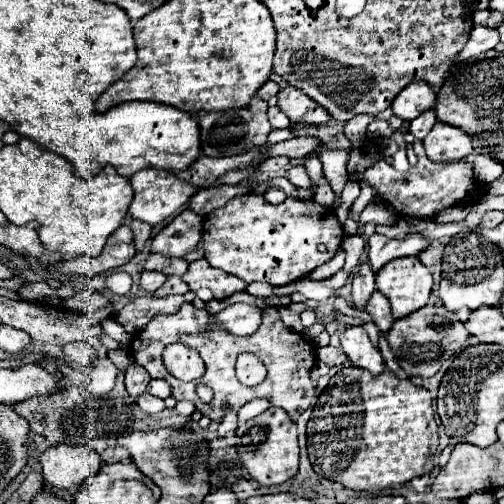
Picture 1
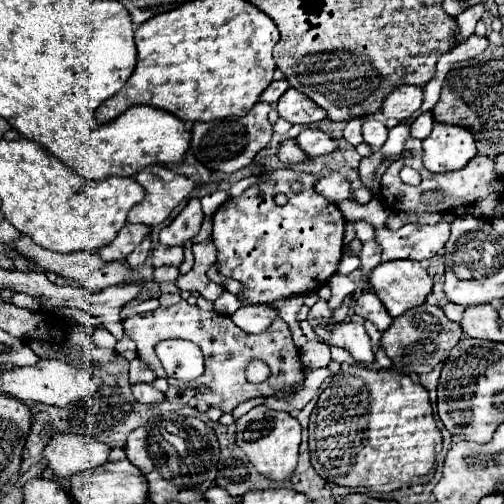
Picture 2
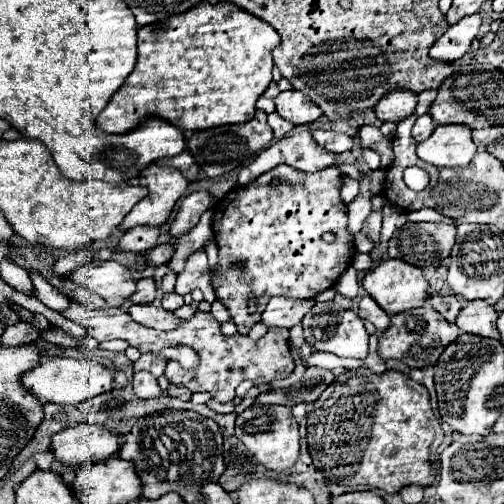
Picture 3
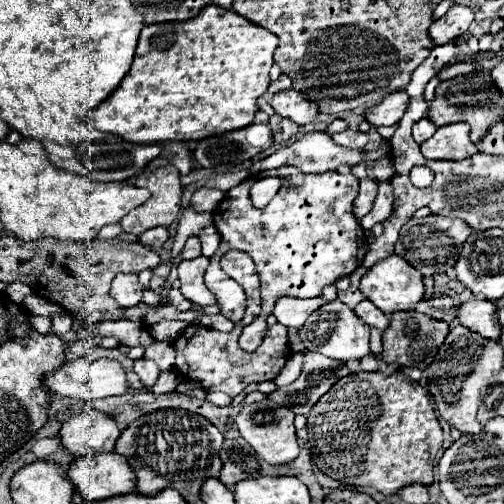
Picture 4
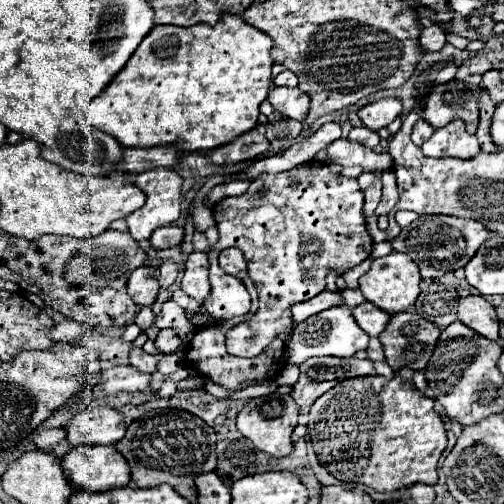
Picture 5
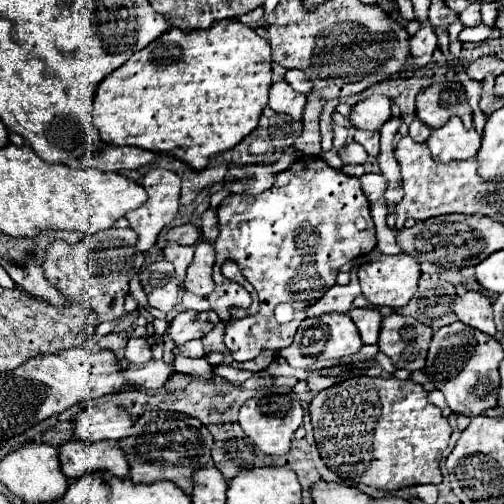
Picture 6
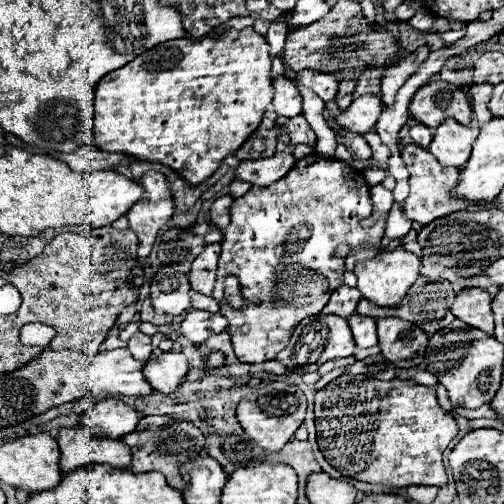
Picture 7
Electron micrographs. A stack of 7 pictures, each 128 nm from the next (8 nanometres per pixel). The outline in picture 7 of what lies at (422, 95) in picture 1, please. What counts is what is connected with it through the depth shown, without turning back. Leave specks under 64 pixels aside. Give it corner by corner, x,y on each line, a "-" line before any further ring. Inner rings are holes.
366,94
366,96
356,98
348,106
348,110
338,114
336,120
342,128
356,132
356,134
364,134
376,126
376,120
380,118
382,110
384,110
384,104
382,104
380,96

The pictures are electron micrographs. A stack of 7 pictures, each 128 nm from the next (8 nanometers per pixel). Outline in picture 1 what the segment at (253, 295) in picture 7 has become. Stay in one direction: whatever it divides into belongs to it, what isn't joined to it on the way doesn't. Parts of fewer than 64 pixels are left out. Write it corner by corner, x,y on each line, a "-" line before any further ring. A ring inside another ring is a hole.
254,192
232,198
226,206
212,210
203,223
203,232
204,258
210,266
234,274
248,284
268,282
272,286
290,284
328,262
344,236
334,208
320,208
320,204
292,198
272,206

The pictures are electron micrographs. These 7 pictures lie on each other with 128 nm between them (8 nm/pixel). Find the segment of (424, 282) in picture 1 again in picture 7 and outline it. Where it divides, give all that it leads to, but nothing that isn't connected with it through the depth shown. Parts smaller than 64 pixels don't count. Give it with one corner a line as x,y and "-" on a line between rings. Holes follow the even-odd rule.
402,248
384,252
384,254
376,254
370,260
358,262
354,268
354,274
358,278
358,290
362,292
362,296
366,300
370,300
372,304
378,304
378,306
400,306
408,288
416,282
418,272
420,272
420,258

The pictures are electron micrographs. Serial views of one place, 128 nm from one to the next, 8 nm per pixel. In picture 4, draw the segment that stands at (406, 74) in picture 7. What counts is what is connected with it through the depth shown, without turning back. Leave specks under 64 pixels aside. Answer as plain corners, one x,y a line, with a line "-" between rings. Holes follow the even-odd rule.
454,4
442,18
438,18
432,28
430,28
430,36
436,44
444,44
444,40
452,40
462,36
470,22
474,20
474,10
470,6
462,6
462,4

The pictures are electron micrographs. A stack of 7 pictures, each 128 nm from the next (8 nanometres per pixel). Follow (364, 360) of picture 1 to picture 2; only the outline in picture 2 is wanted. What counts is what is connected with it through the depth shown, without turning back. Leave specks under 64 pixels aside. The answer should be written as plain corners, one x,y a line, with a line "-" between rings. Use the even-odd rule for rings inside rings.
318,300
310,308
308,322
316,330
318,340
348,350
352,358
364,366
374,366
372,344
362,324
348,322
348,324
334,326
334,320
328,316
328,310
324,310
324,300

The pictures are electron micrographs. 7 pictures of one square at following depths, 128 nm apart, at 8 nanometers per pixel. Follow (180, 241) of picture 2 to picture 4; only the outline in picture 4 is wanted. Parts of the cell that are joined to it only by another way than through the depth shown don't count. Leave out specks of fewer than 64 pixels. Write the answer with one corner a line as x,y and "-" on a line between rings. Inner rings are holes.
198,188
192,194
190,208
196,210
196,212
212,212
220,204
220,200
222,200
220,190
214,190
214,188

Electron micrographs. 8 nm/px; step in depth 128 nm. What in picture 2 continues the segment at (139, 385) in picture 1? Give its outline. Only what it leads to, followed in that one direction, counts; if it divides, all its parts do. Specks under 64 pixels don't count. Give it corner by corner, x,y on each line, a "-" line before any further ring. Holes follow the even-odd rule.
138,358
130,362
130,384
132,384
132,386
134,386
134,384
142,384
142,382
144,382
144,384
150,384
154,378
156,378
154,372
152,372
144,362
140,362

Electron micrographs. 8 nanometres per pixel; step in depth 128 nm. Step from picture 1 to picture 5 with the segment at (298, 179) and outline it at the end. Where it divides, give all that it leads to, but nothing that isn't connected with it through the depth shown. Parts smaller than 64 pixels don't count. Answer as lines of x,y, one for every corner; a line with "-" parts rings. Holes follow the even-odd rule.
362,172
358,176
358,184
360,184
360,190
364,192
364,216
372,216
376,206
378,206
378,200
380,200
380,192
382,192
382,184
380,184
380,174
378,172

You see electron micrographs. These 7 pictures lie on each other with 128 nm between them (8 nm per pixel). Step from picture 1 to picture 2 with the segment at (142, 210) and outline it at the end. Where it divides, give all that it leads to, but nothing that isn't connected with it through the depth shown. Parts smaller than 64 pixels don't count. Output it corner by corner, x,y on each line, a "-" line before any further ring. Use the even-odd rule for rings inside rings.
160,164
140,170
134,180
146,190
146,194
142,202
138,202
128,212
128,222
146,226
162,224
172,214
172,210
196,188
192,180
178,176

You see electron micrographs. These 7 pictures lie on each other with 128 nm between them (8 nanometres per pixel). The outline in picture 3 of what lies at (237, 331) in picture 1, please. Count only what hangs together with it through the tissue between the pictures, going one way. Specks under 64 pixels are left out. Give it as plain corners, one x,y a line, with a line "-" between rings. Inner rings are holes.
272,298
266,310
260,314
260,324
274,328
292,328
298,324
304,314
314,306
314,300
288,300
288,298

